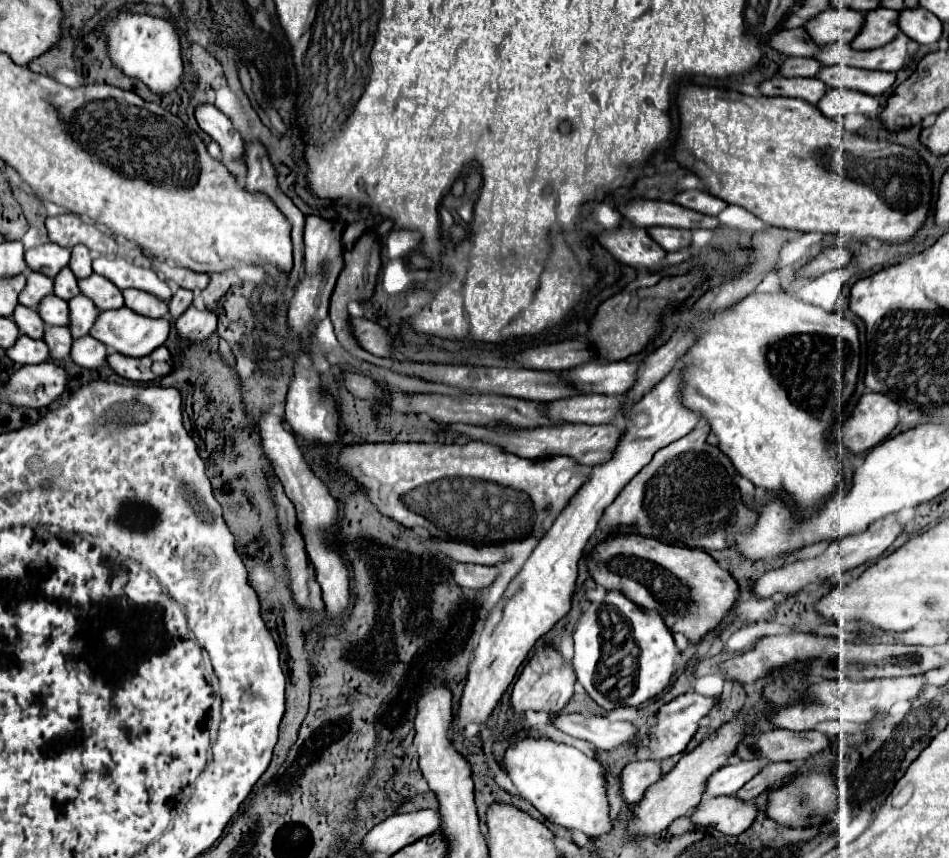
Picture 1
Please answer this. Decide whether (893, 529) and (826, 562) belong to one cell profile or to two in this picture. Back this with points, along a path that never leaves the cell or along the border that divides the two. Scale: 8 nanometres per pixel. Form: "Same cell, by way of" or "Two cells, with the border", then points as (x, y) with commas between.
Same cell, by way of (840, 563)

